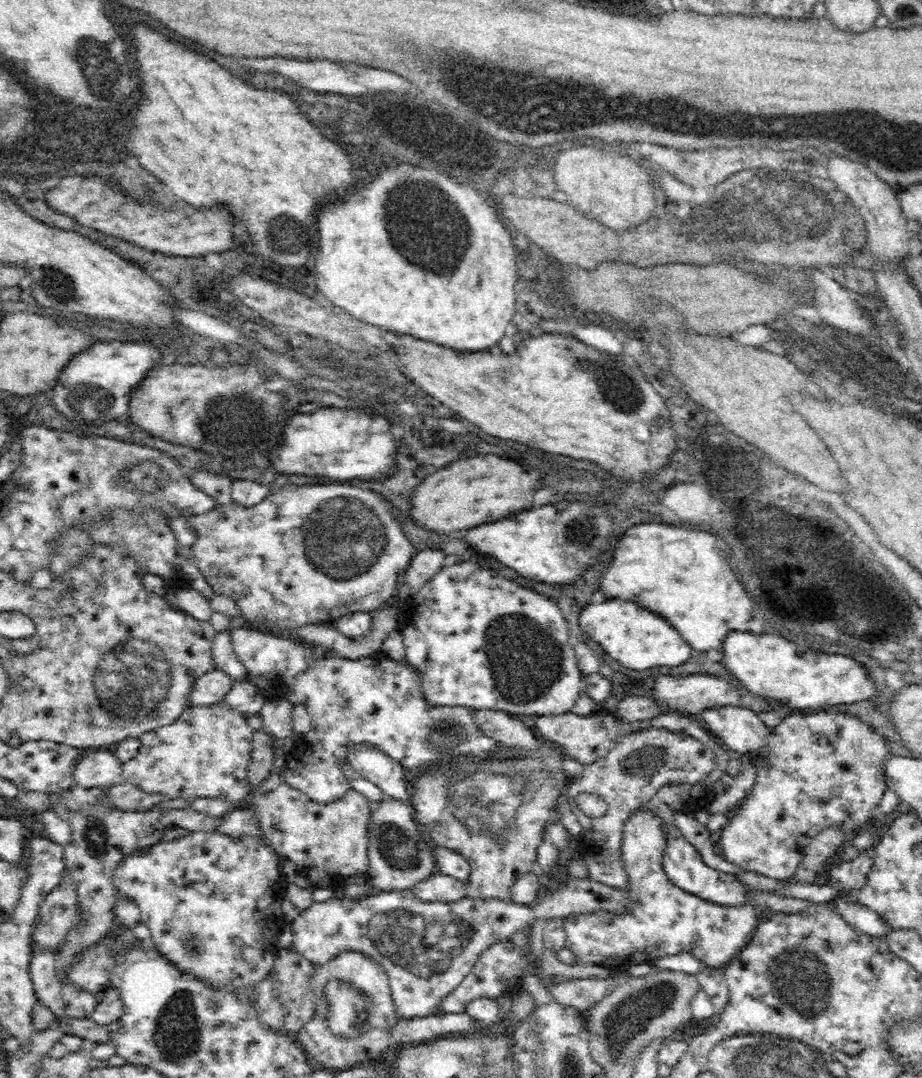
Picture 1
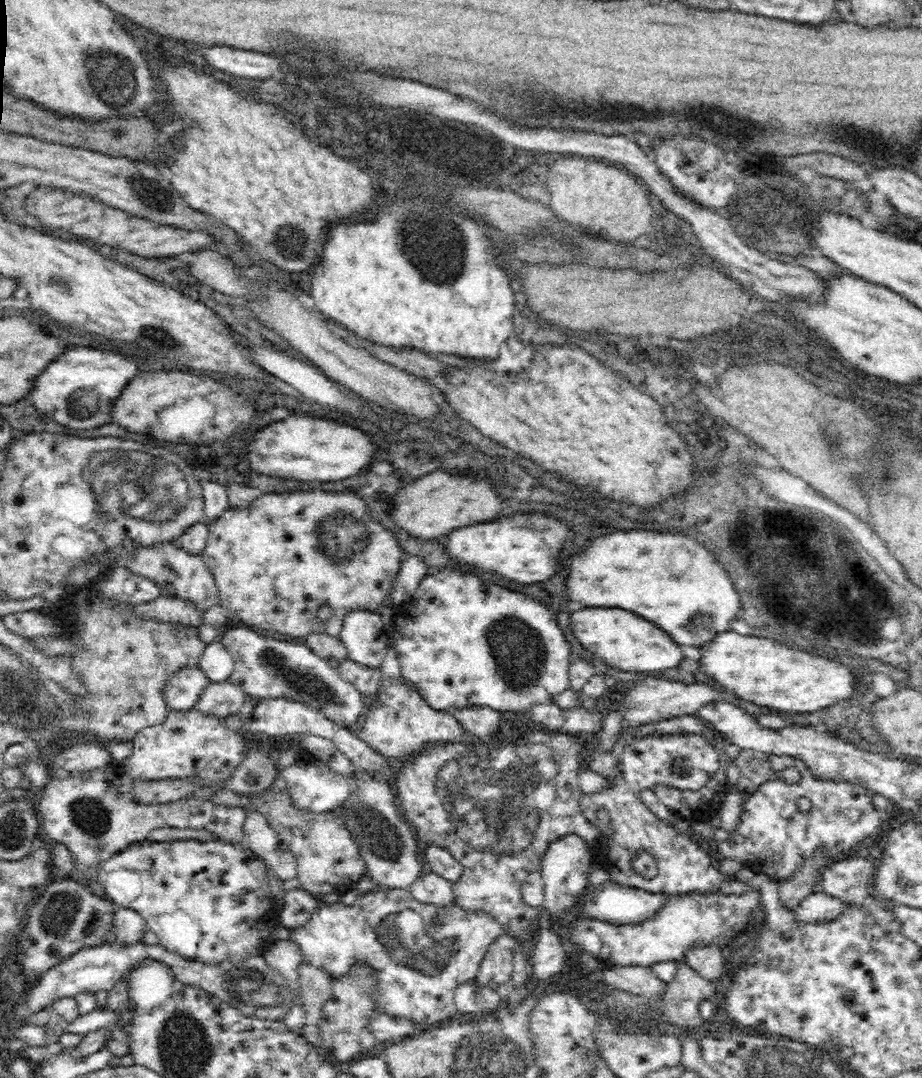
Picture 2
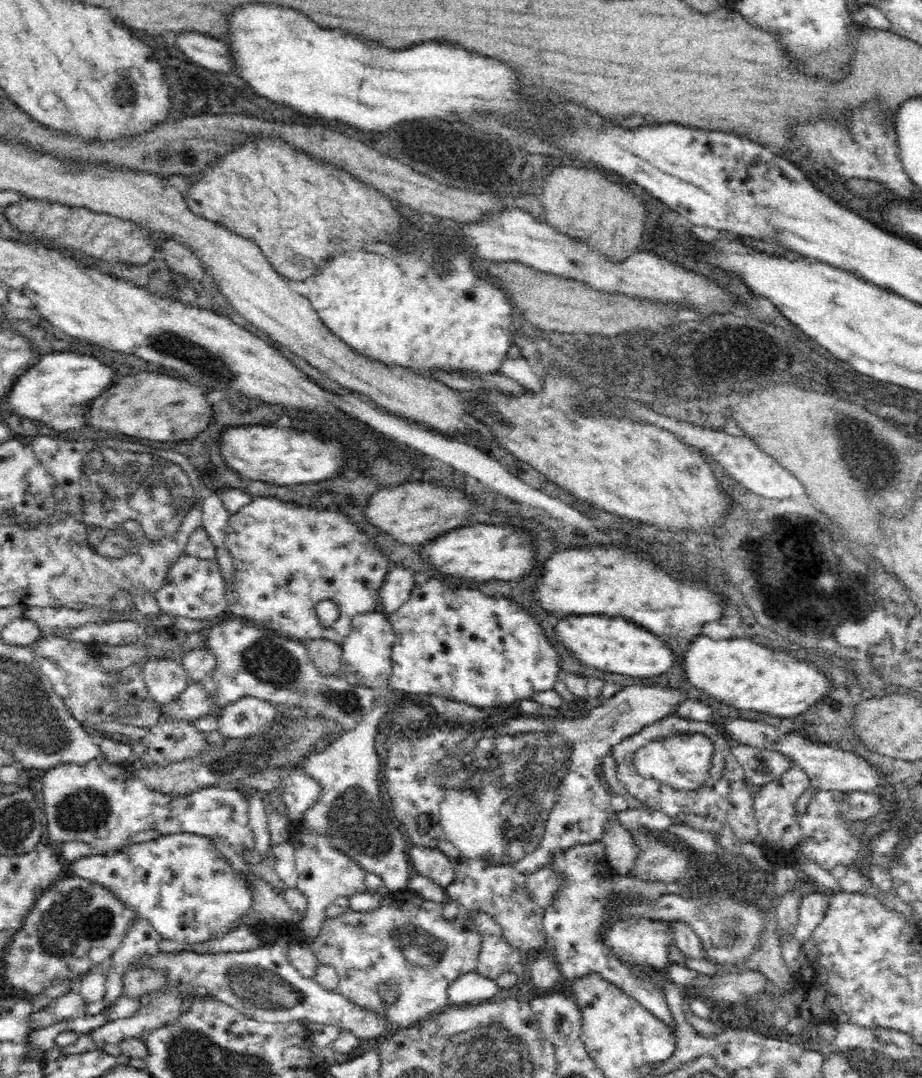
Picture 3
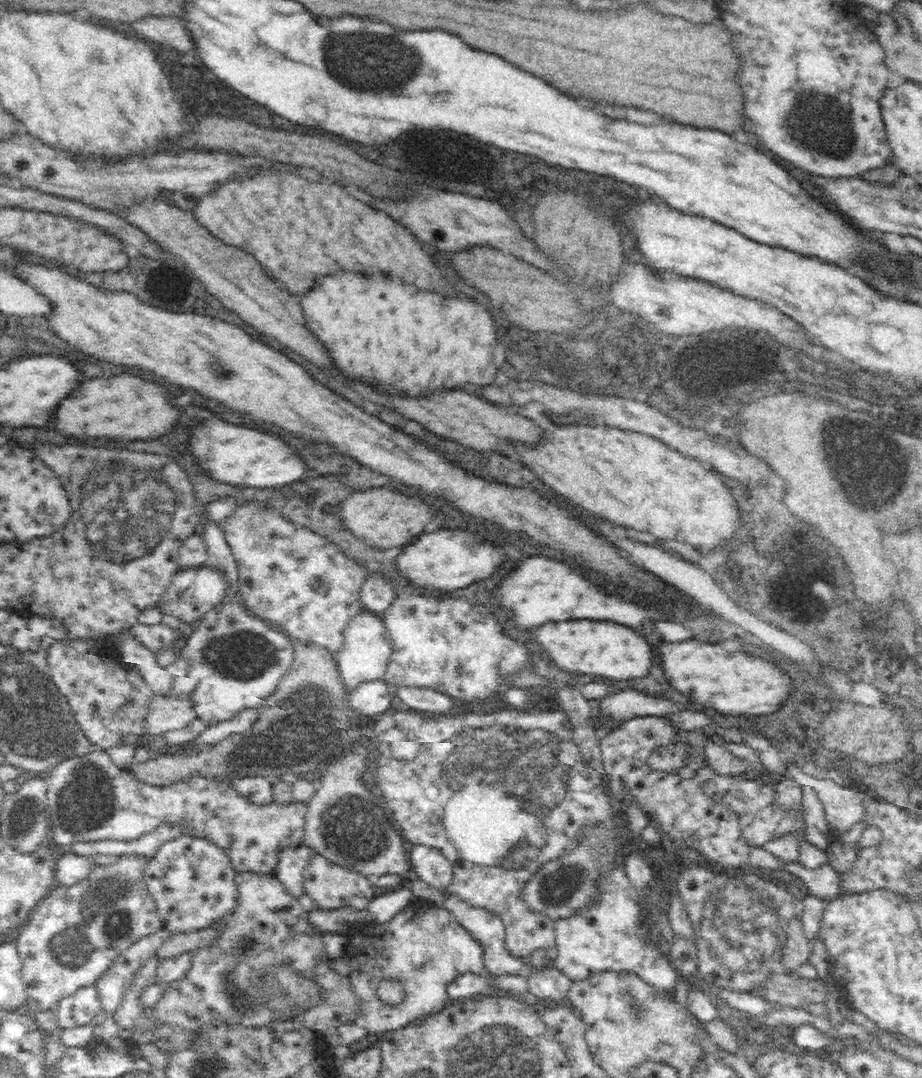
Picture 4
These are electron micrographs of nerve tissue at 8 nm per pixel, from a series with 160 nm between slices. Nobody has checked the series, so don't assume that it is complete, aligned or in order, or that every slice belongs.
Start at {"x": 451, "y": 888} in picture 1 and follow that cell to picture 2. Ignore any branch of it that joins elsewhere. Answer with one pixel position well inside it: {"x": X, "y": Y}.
{"x": 430, "y": 889}

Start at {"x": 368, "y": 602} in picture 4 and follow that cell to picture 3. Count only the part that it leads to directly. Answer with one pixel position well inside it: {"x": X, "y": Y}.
{"x": 399, "y": 583}

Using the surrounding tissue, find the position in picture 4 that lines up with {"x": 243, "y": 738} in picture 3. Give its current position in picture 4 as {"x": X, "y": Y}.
{"x": 250, "y": 739}

